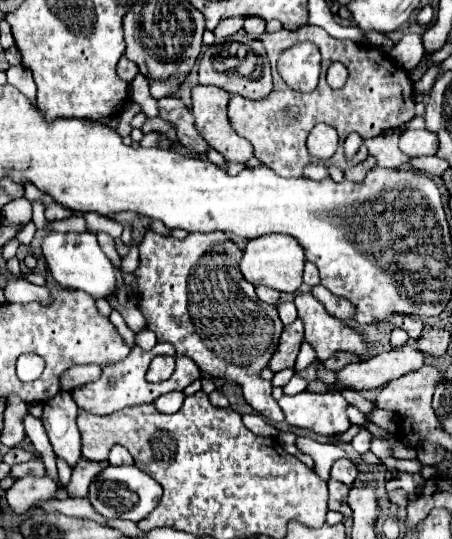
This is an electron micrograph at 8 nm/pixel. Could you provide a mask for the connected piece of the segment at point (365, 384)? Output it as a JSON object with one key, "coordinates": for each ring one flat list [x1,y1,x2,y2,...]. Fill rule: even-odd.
{"coordinates":[[406,344,402,348,394,348,390,352,382,352,370,360,362,360,358,364,348,364,344,366,342,370,336,372,336,382,334,384,326,384,324,380,320,378,314,378,308,382,308,392,318,392,318,394,324,394,324,392,344,392,344,390,372,390,372,388,378,388,378,386,384,386,400,376,404,376,406,372,410,370,418,370,420,366,424,364,424,356,420,350,416,350,414,346]]}

